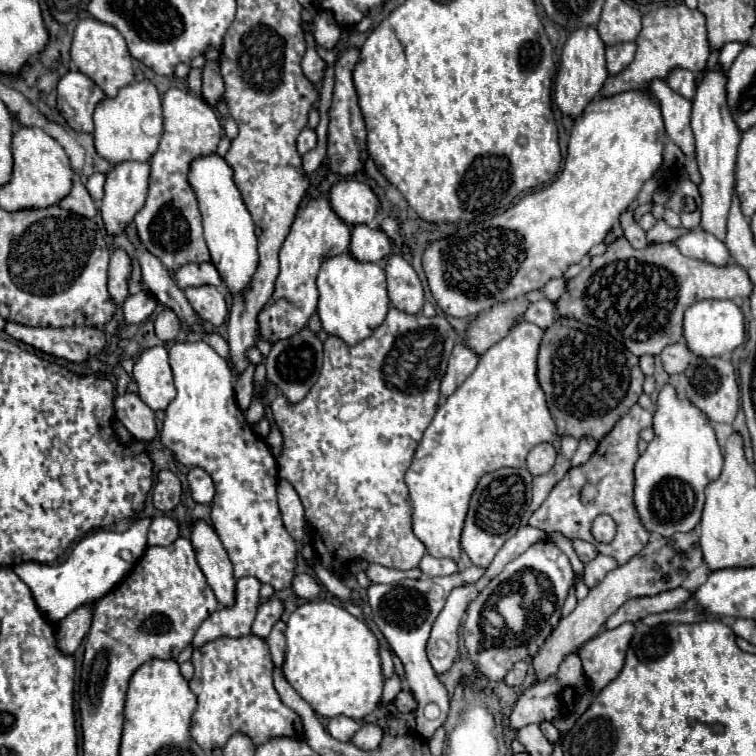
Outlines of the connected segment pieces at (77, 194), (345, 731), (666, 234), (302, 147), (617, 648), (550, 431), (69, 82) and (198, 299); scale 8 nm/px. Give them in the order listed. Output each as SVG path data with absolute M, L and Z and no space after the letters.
M75 180L73 182L73 190L69 196L65 196L61 202L59 202L61 208L69 210L69 212L75 212L79 216L85 216L85 218L95 218L97 214L97 206L95 206L95 200L91 198L91 194L87 194L87 188L83 182Z
M335 716L327 724L327 732L339 742L349 742L359 728L361 728L361 724L347 718L347 716Z
M658 220L655 226L647 232L647 240L649 242L675 242L679 240L683 234L687 234L687 228L671 228L667 226L664 220Z
M309 126L303 128L301 134L299 134L299 138L297 138L297 150L299 150L299 154L303 156L309 150L313 150L315 146L317 146L317 134L315 134L315 130L309 128Z
M623 624L613 630L603 630L595 638L587 640L579 650L583 662L583 674L587 674L595 692L613 682L625 662L625 652L633 636L633 624Z
M517 322L509 334L493 344L481 358L473 374L437 408L437 414L425 430L413 462L405 474L409 496L413 502L413 532L425 544L427 554L435 558L451 558L459 562L461 530L467 516L471 494L481 476L503 466L523 468L529 450L541 442L557 438L553 418L545 404L545 394L537 382L537 350L543 330L531 322Z
M67 72L57 86L57 110L77 132L93 132L93 112L103 98L103 90L81 72Z
M199 286L199 288L187 288L185 296L193 310L199 314L199 318L211 322L215 328L219 328L227 318L227 304L223 298L223 290L215 286Z

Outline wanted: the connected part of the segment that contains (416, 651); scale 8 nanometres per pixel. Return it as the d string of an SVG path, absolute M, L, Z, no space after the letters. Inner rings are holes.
M471 566L465 572L455 572L451 576L439 576L439 578L421 576L417 580L401 580L397 584L373 584L367 590L367 598L369 598L367 602L373 610L373 620L375 620L377 628L381 630L381 634L391 644L391 648L395 650L395 654L401 658L401 662L405 666L407 684L413 692L415 700L419 702L415 718L417 718L417 732L421 732L423 738L431 738L433 732L445 722L447 712L449 712L449 692L439 682L435 670L431 668L431 664L427 660L427 654L425 654L425 644L427 644L431 626L433 626L435 618L439 616L439 612L443 610L447 594L457 586L475 584L481 576L483 576L483 570L477 566ZM427 704L435 704L439 708L437 718L431 720L425 716Z

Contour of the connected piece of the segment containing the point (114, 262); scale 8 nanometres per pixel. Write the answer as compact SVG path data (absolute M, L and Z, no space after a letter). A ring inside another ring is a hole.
M115 250L109 264L109 294L111 300L119 306L129 296L127 292L127 278L131 274L131 260L123 250Z

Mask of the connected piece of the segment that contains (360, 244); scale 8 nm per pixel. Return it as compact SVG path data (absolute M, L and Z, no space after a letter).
M359 224L351 232L349 252L353 258L359 258L359 262L379 262L391 252L391 242L381 230Z

